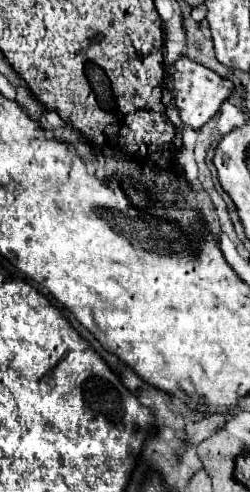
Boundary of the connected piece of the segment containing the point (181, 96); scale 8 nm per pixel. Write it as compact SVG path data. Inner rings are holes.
M185 56L175 62L175 68L177 68L177 72L173 76L173 92L175 92L175 104L179 108L179 116L185 124L199 130L219 110L219 106L231 96L233 84L229 80L221 78L219 74L215 74L213 70L209 70Z

